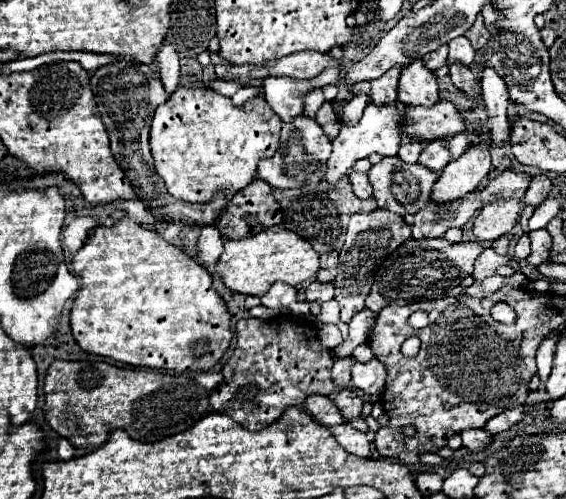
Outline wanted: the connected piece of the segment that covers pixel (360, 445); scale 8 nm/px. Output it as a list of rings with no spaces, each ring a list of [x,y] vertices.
[[[340,423],[340,425],[330,427],[330,433],[338,439],[338,443],[346,451],[350,451],[350,453],[354,453],[358,457],[370,457],[370,441],[368,441],[366,433],[354,429],[348,423]]]

